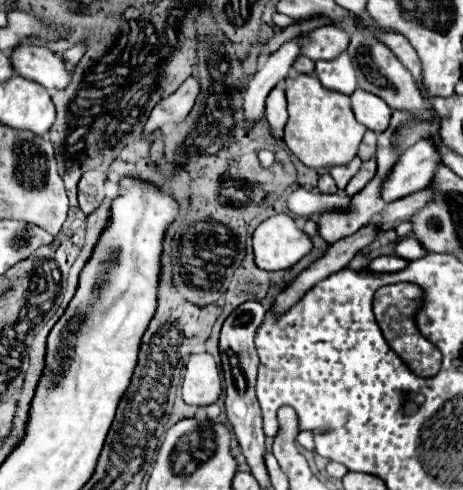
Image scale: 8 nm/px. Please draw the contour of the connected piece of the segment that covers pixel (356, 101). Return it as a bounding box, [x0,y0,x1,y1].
[350,88,394,134]

